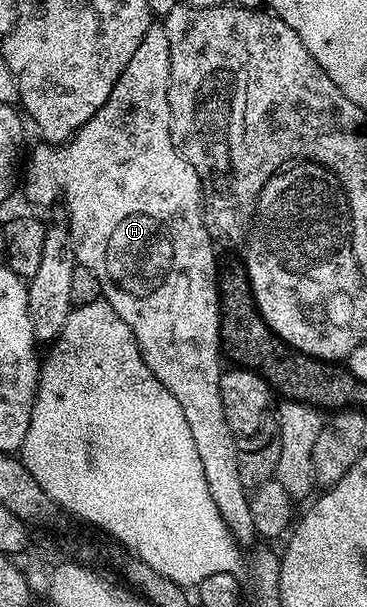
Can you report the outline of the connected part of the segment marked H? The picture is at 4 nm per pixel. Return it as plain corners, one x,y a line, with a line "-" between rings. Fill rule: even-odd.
153,23
148,26
142,43
138,43
138,51
134,51
130,63
126,63
126,71
122,71
122,75
118,75
118,83
114,83
114,91
110,91
110,99
106,99
106,103
102,103
99,111
76,132
76,136
59,147
47,143
40,143
35,146
32,153
34,163
31,164
30,184
27,185
26,193
29,195
29,202
33,206
36,206
39,201
51,200
53,194
62,198
62,208
64,207
65,211
68,212
66,228
72,238
72,250
76,252
77,262
97,277
98,283
101,284
103,300
107,301
112,310
123,319
126,327
130,327
130,331
136,340
136,346
140,348
140,357
144,361
145,367
156,376
161,387
170,391
170,395
174,395
174,399
178,399
182,415
186,419
187,426
190,427
190,436
194,438
194,447
198,450
198,459
202,459
202,471
206,475
210,495
214,499
226,527
232,532
232,536
241,543
247,543
251,537
257,536
257,531
250,519
250,503
248,502
250,493
246,488
244,478
240,476
240,461
238,456
236,457
238,438
235,433
230,431
222,411
222,395
220,394
220,375
222,372
222,364
220,365
220,357
222,361
220,290
218,288
218,272
216,273
216,253
212,250
214,248
212,234
209,233
208,226
204,224
200,177
196,173
196,168
184,160
176,142
172,140
172,116
168,102
169,83
170,39
166,39
163,24

